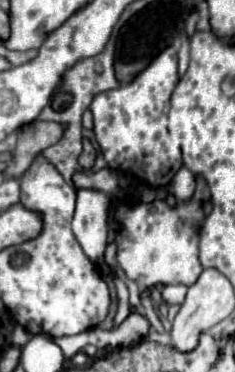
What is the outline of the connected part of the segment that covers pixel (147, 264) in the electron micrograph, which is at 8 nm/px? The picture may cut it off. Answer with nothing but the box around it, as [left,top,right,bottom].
[115,178,211,286]

